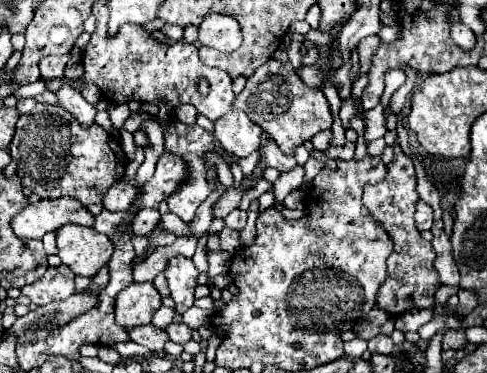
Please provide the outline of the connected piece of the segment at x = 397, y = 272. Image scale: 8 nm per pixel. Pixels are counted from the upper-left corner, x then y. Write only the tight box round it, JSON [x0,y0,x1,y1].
[363,143,437,317]

